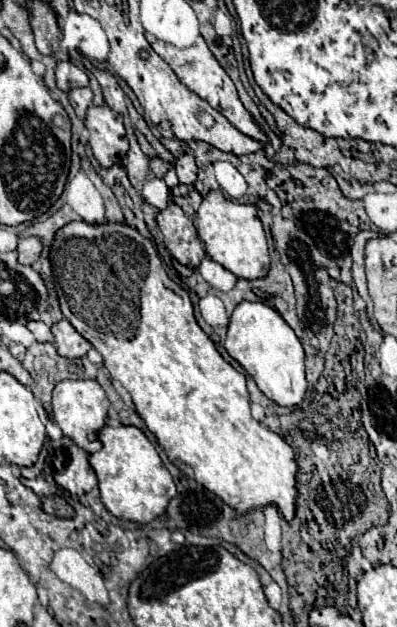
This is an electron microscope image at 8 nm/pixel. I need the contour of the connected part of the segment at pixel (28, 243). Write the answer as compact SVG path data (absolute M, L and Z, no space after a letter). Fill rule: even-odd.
M34 236L22 238L16 252L18 252L18 262L30 266L30 264L34 264L38 260L38 256L42 252L42 242L38 238L34 238Z

